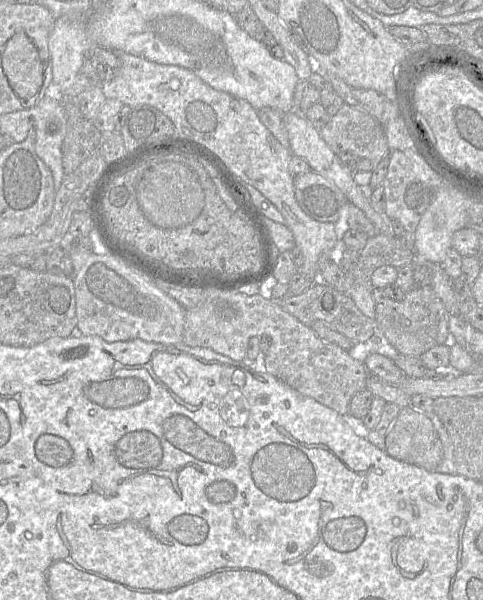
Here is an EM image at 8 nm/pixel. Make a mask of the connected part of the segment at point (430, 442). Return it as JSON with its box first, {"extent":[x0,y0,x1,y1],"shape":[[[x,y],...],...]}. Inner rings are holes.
{"extent":[385,406,443,471],"shape":[[[411,406],[401,408],[391,428],[385,435],[385,451],[391,457],[434,471],[443,459],[443,446],[428,416]]]}

